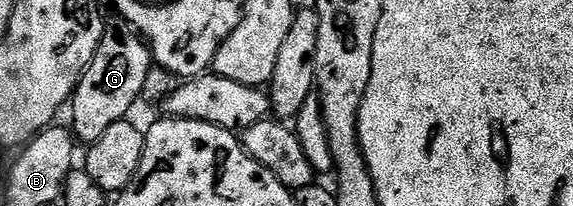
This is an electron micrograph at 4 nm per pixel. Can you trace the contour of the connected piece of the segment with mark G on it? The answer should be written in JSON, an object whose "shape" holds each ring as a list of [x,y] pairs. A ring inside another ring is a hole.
{"shape":[[[128,21],[116,22],[110,22],[106,26],[91,65],[73,90],[71,130],[85,145],[99,141],[99,137],[103,137],[111,125],[122,122],[128,116],[125,114],[139,103],[143,81],[147,81],[147,73],[154,66],[153,53],[149,50],[148,43],[133,30],[133,24]]]}

